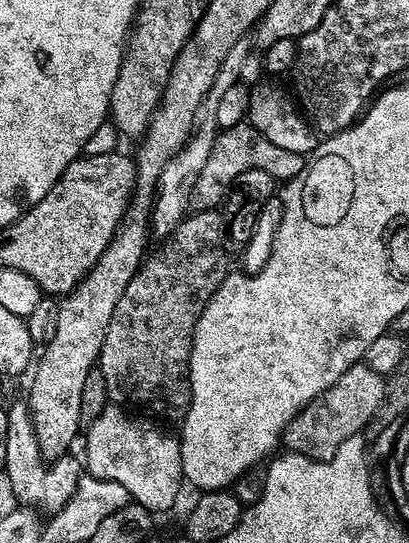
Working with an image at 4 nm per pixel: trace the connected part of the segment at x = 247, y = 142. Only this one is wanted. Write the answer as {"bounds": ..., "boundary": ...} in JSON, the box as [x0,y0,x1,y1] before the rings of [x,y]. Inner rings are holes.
{"bounds":[189,122,305,211],"boundary":[[[242,122],[232,128],[224,128],[216,135],[209,158],[189,191],[189,204],[194,211],[218,209],[224,203],[237,174],[245,174],[245,170],[265,170],[265,174],[272,176],[276,182],[286,182],[292,180],[305,166],[304,153],[273,146],[270,135],[263,133],[262,136],[257,129],[250,128],[248,124]]]}

